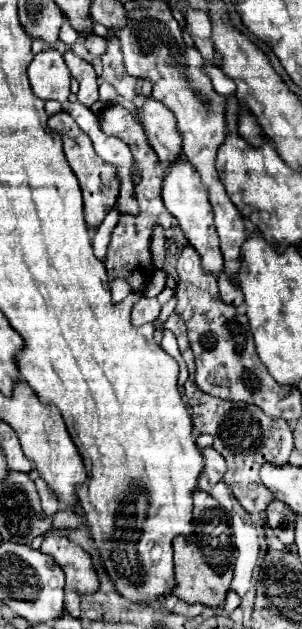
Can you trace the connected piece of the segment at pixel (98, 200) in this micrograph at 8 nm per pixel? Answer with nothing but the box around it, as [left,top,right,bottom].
[48,112,120,228]

